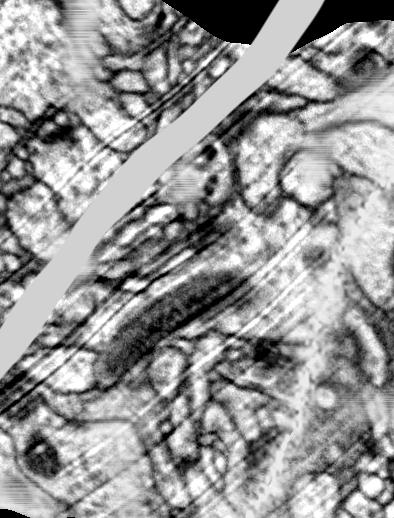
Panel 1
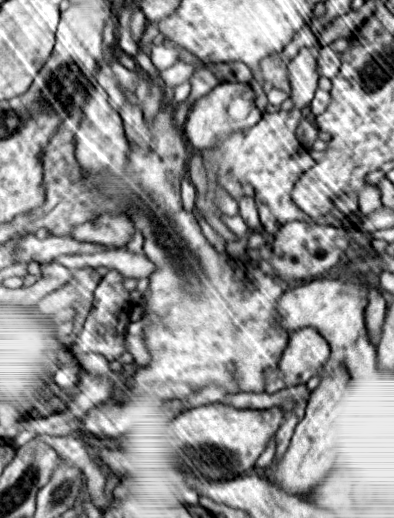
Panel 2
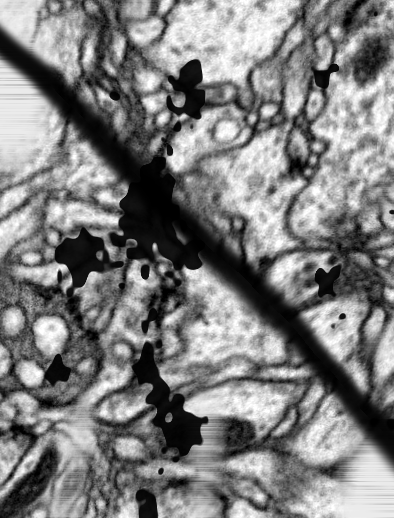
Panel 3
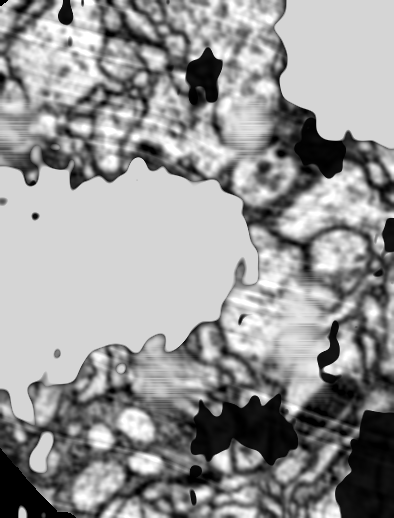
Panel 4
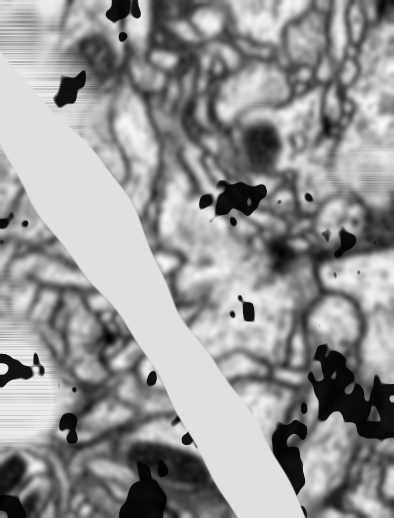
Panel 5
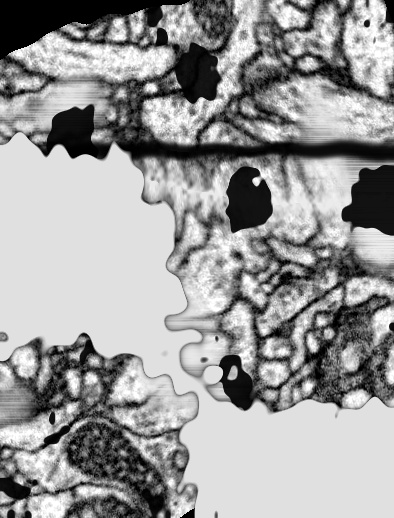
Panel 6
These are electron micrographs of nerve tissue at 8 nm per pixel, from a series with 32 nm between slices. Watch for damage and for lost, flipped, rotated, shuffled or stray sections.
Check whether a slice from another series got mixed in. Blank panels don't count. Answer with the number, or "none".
none

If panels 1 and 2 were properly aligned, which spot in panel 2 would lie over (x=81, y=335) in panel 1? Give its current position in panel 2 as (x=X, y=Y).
(x=138, y=147)

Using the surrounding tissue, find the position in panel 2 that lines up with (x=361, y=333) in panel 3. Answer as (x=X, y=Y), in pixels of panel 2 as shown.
(x=363, y=318)

